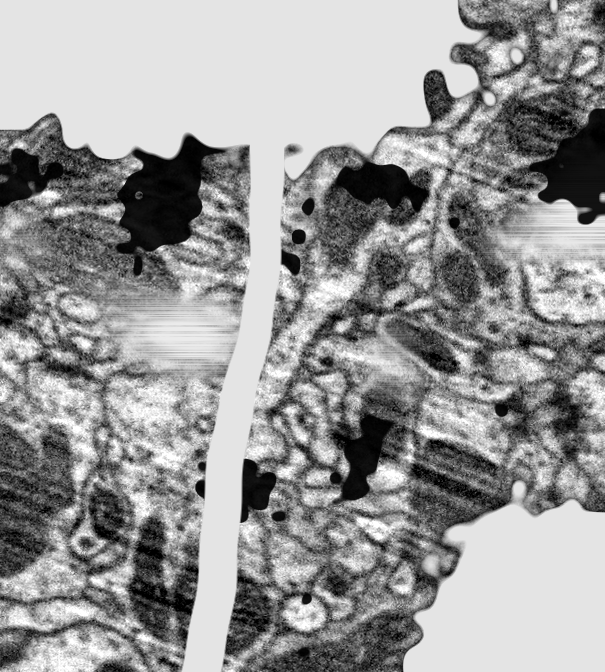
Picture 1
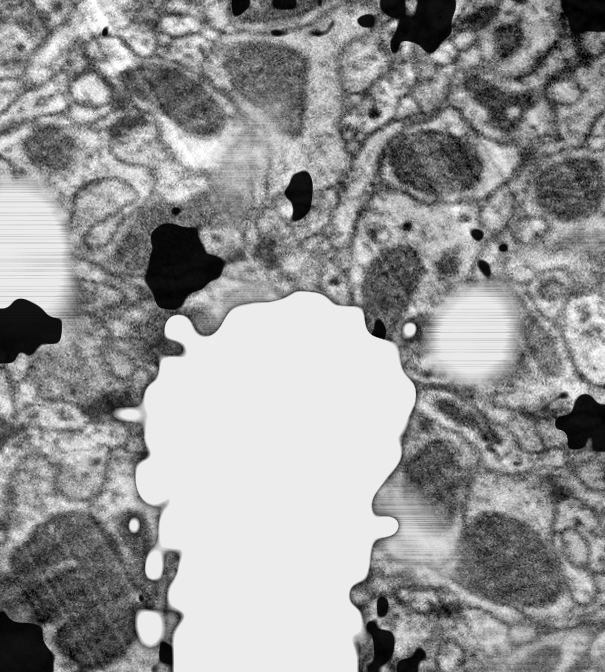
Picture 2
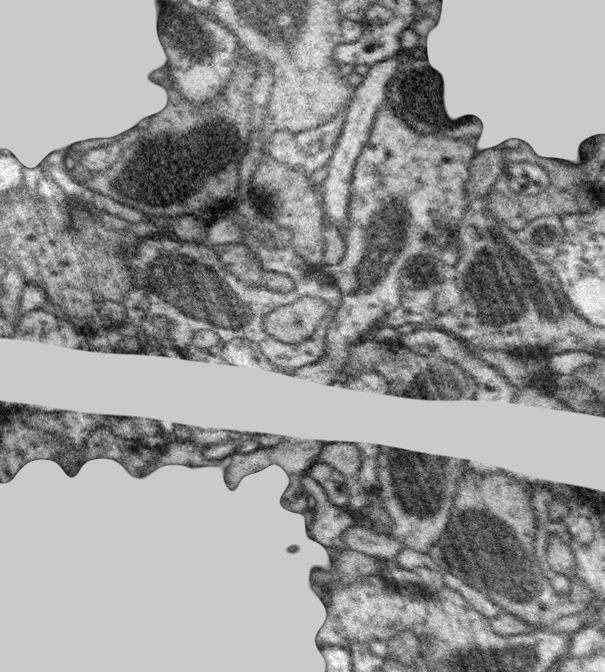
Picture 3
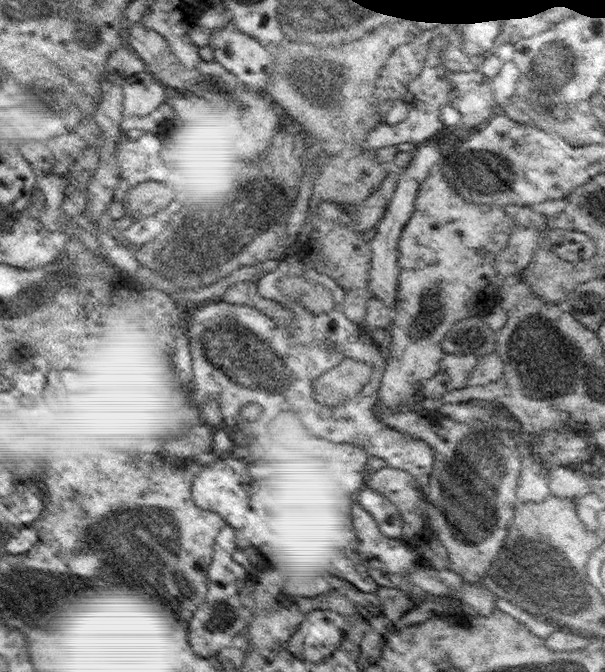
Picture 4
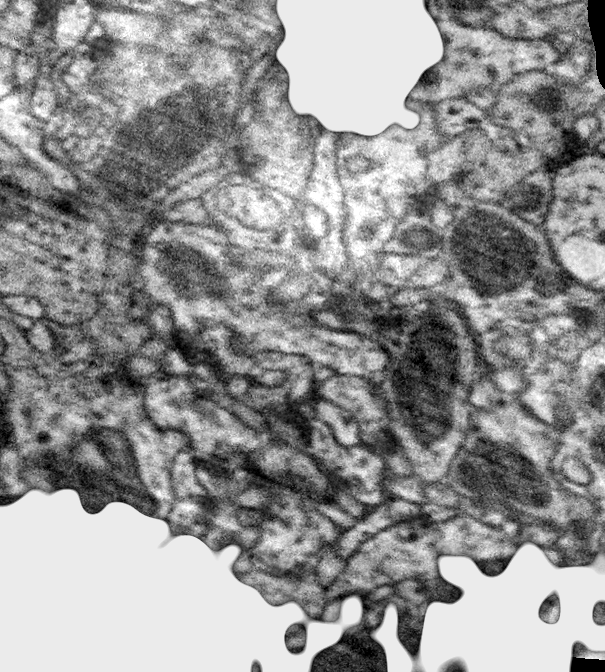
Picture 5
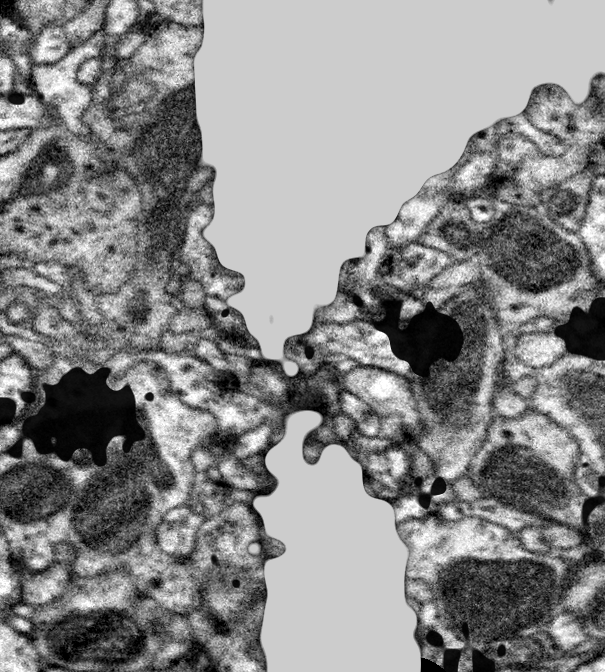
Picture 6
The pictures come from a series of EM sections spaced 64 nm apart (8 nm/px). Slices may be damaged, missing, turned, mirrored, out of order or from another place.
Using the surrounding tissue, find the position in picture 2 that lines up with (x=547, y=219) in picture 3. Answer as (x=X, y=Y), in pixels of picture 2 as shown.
(x=551, y=271)

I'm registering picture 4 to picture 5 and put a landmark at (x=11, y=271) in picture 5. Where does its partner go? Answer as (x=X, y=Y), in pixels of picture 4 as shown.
(x=66, y=345)

